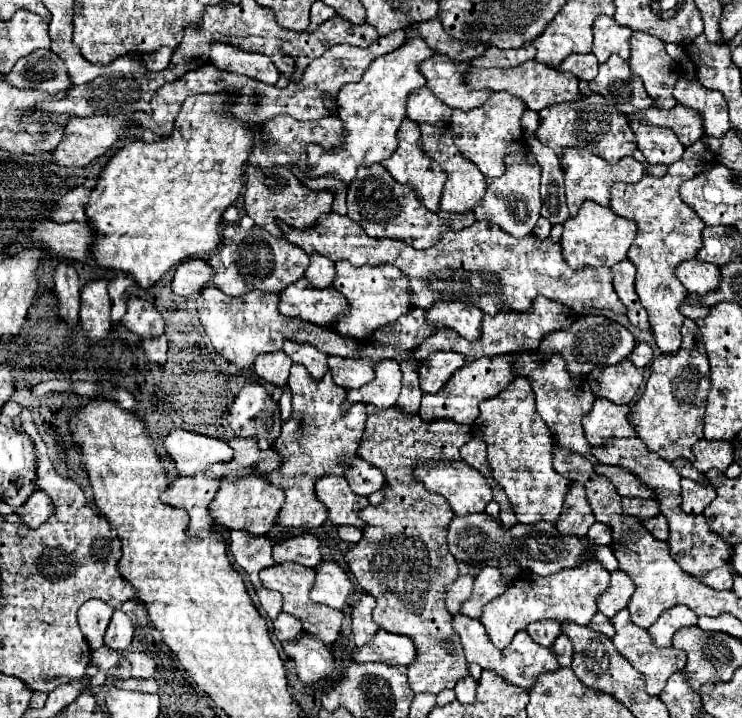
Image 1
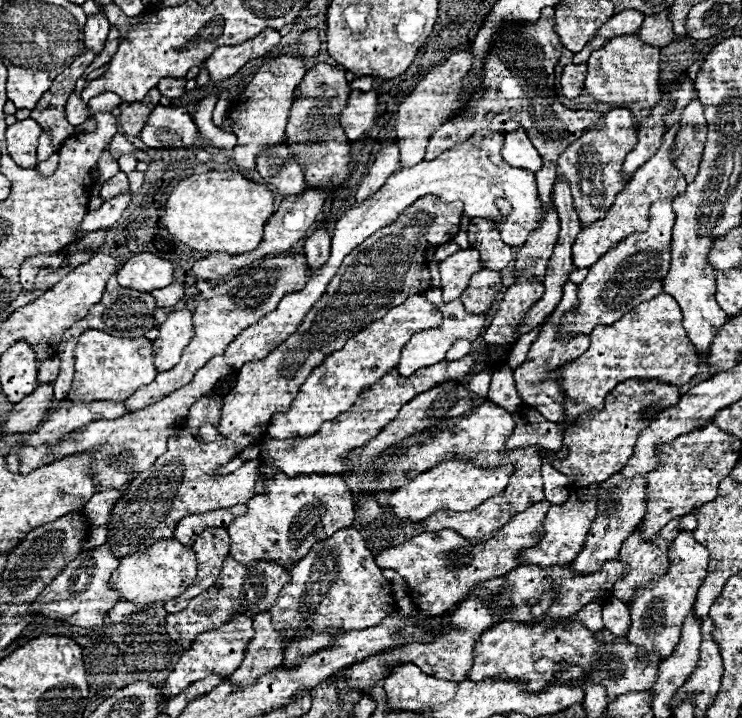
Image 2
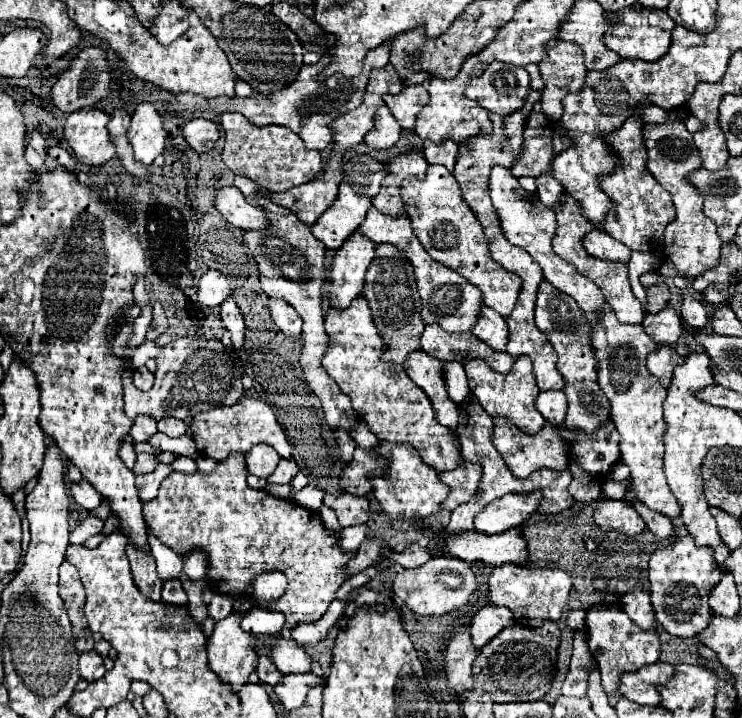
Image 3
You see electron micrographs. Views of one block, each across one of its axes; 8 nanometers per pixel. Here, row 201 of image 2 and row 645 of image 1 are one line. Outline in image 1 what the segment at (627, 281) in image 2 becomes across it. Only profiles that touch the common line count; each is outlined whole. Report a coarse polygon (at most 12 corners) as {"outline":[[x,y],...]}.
{"outline":[[674,606],[648,628],[658,646],[672,646],[674,632],[698,616]]}

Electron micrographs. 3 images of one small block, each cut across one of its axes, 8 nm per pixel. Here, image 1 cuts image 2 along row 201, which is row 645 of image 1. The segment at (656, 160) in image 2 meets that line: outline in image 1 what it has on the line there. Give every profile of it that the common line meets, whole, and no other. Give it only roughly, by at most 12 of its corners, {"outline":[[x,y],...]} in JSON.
{"outline":[[628,608],[612,618],[612,638],[646,678],[652,696],[686,664],[684,652],[656,646]]}

